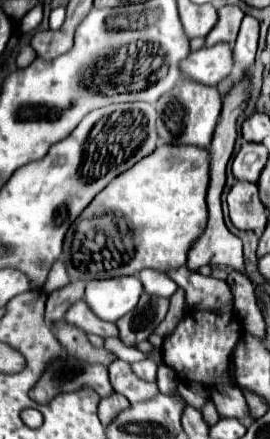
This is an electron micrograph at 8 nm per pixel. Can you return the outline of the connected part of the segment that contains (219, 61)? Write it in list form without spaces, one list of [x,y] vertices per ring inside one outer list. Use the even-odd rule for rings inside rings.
[[[226,43],[192,51],[190,57],[182,61],[184,77],[204,85],[218,85],[222,79],[230,75],[232,67],[234,67],[234,55],[232,47]]]

